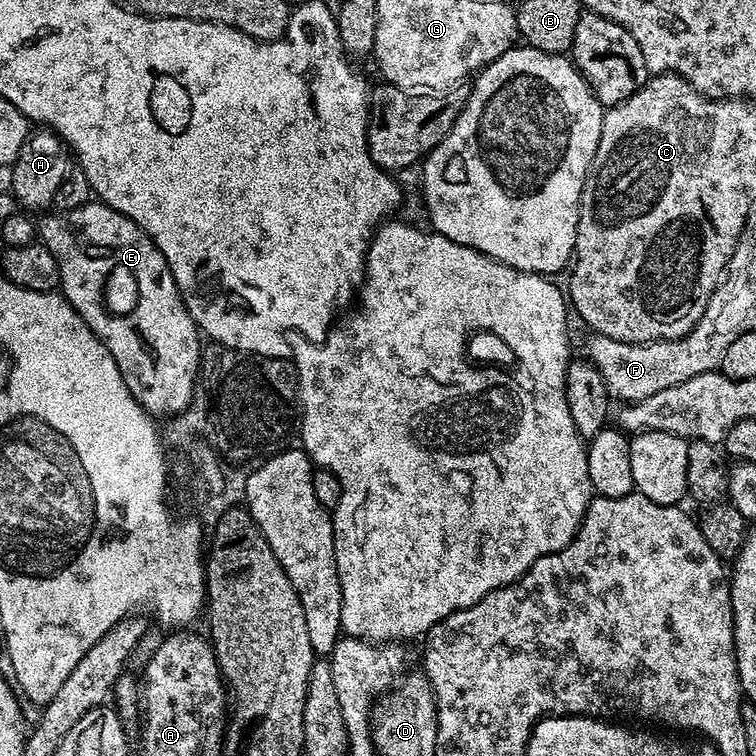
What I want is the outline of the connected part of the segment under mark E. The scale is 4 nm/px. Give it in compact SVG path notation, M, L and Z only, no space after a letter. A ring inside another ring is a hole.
M103 202L95 203L84 204L81 208L72 208L69 212L53 211L51 214L48 214L53 214L53 216L45 215L43 217L45 220L41 219L39 221L39 239L48 247L50 254L54 254L54 258L58 262L58 270L60 271L59 291L64 299L68 301L69 306L83 318L86 326L90 326L92 333L104 343L106 350L110 350L110 354L122 374L122 382L126 382L126 390L130 390L130 394L134 394L134 398L144 408L145 412L153 418L176 415L176 417L179 417L191 406L193 396L198 392L196 375L200 372L200 340L202 341L202 333L197 328L194 318L190 318L190 314L186 310L184 300L181 298L180 291L176 285L176 279L174 274L170 274L170 266L166 262L162 250L158 250L154 241L126 214L114 210L109 204Z

